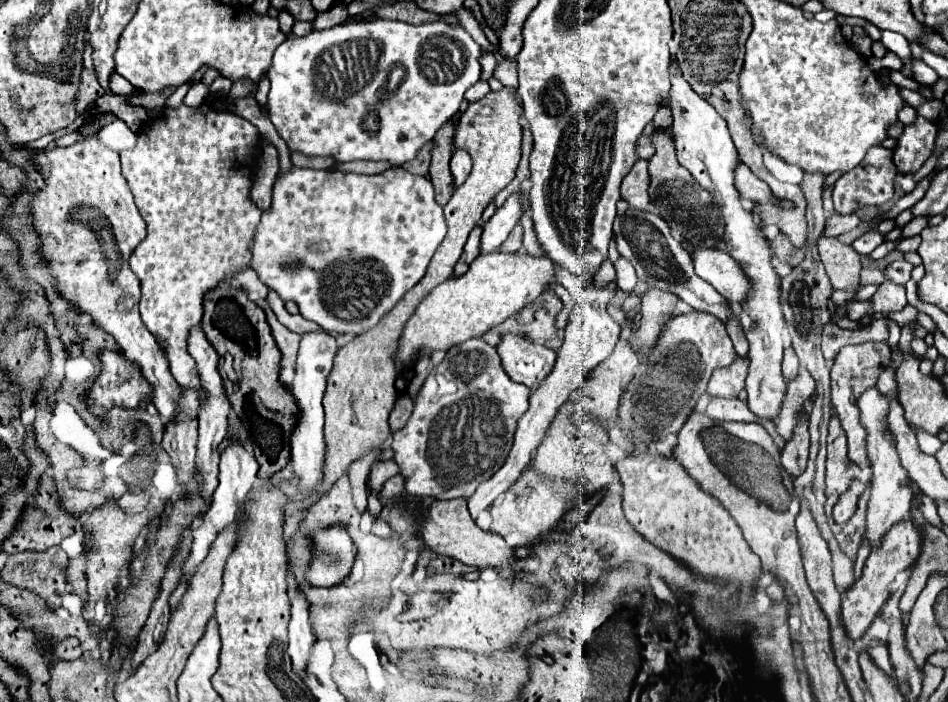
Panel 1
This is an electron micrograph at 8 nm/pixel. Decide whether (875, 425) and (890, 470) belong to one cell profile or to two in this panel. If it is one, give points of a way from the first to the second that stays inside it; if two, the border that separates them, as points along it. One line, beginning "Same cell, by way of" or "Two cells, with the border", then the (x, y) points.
Same cell, by way of (882, 448)

